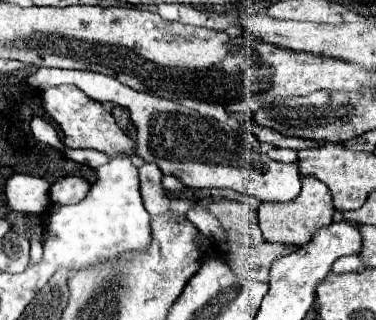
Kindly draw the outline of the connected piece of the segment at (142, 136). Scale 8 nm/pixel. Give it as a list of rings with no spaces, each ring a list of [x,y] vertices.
[[[41,67],[36,72],[26,78],[26,83],[33,89],[45,90],[61,83],[71,83],[77,85],[79,89],[83,89],[91,99],[100,103],[111,102],[114,105],[127,107],[131,113],[131,121],[137,127],[137,147],[135,147],[135,155],[143,161],[155,163],[163,175],[173,175],[177,177],[183,185],[193,187],[193,189],[233,189],[251,197],[257,197],[261,201],[291,201],[297,197],[297,193],[301,191],[301,181],[299,181],[299,165],[295,163],[281,163],[281,161],[273,161],[267,157],[267,153],[259,153],[259,141],[257,137],[253,137],[247,131],[237,131],[233,127],[229,127],[227,123],[209,119],[199,115],[193,109],[187,109],[175,101],[169,99],[157,99],[149,93],[139,93],[129,89],[127,85],[121,85],[115,77],[109,75],[101,75],[101,73],[93,73],[93,71],[65,71],[65,69]]]

